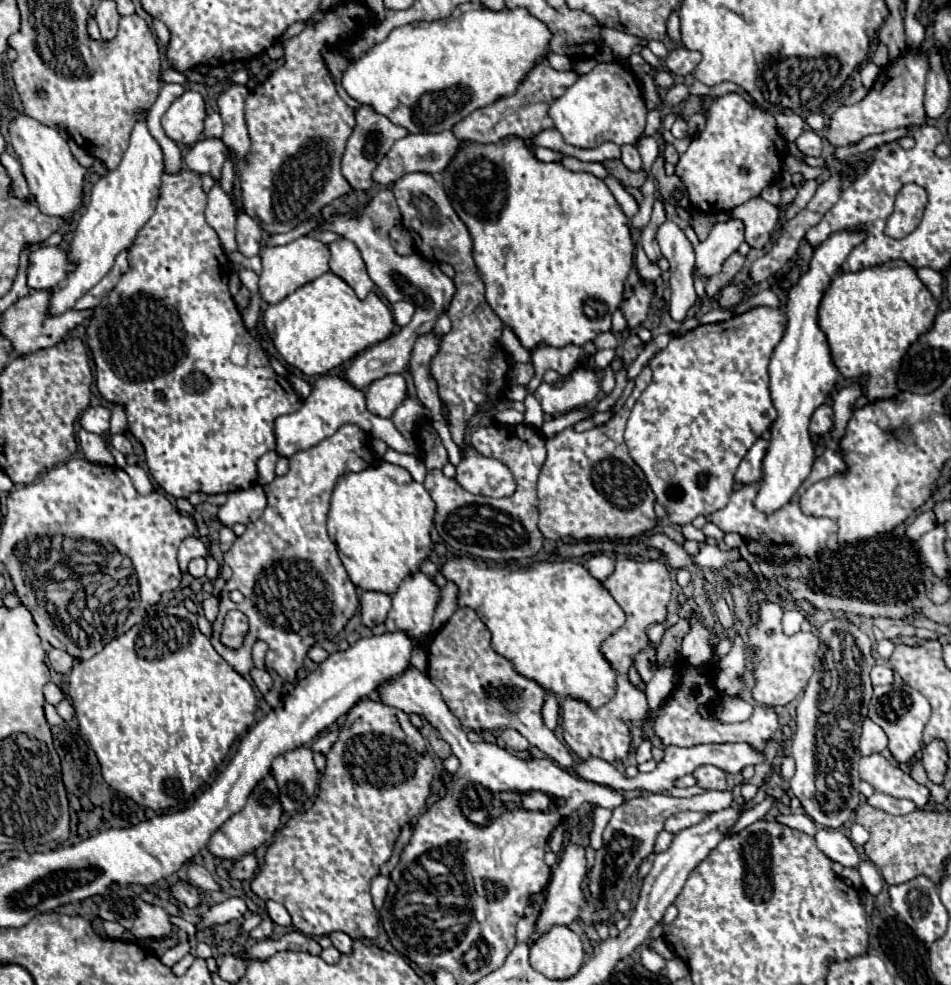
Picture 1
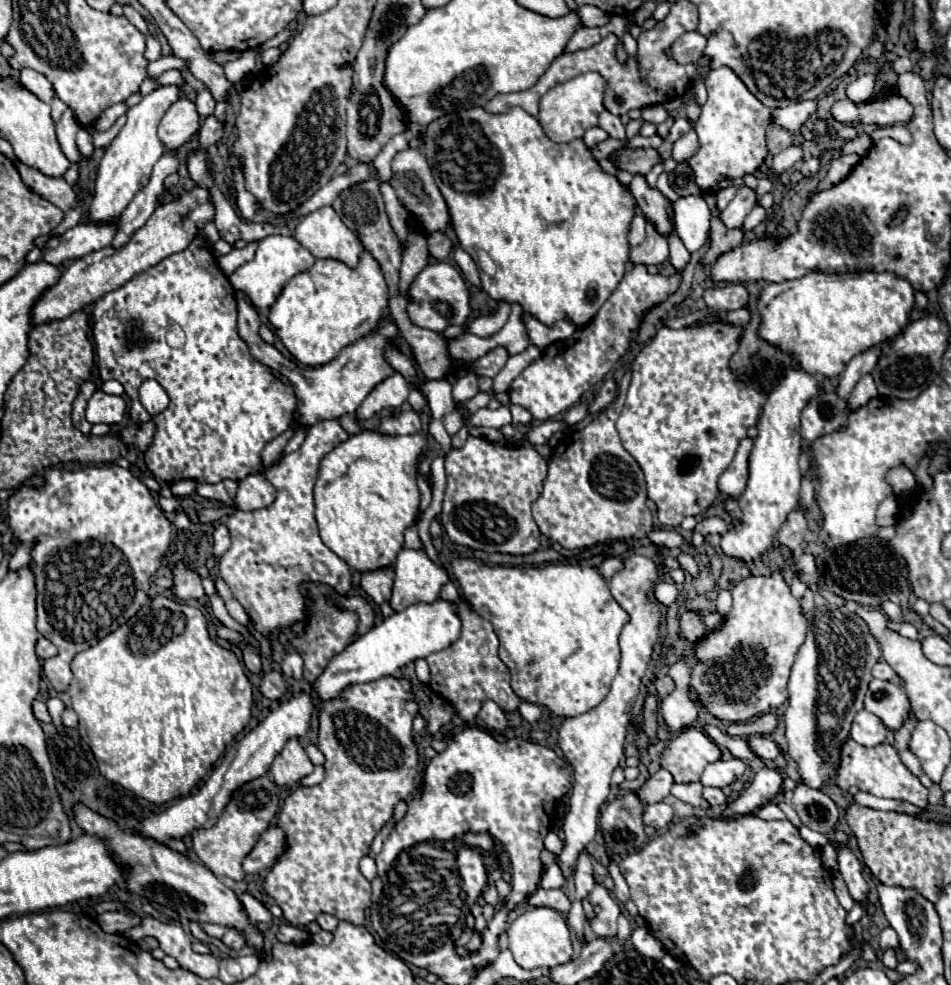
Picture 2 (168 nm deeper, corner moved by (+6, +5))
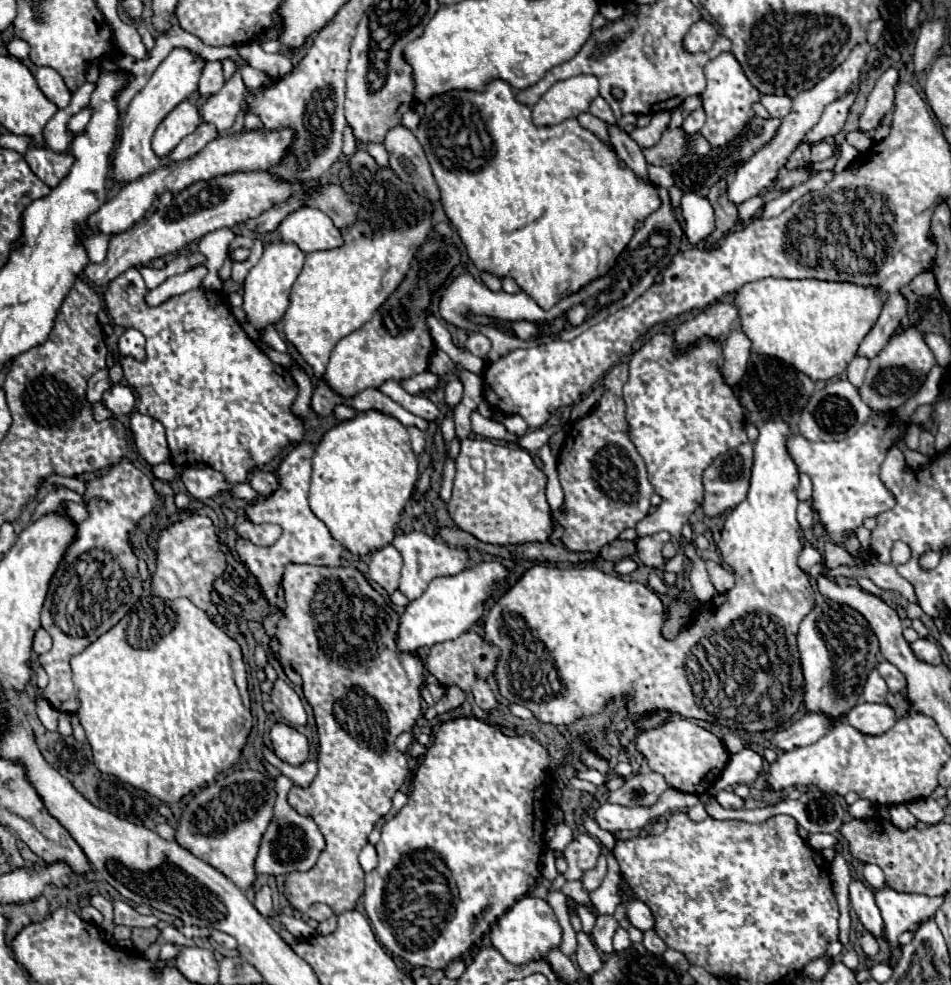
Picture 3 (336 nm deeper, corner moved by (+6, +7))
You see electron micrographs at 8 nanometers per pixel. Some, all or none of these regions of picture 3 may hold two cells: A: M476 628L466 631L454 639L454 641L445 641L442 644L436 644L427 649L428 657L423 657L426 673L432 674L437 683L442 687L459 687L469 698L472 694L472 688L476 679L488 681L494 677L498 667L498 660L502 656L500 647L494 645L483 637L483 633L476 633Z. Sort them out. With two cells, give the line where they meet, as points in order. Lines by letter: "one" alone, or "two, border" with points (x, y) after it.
A: one

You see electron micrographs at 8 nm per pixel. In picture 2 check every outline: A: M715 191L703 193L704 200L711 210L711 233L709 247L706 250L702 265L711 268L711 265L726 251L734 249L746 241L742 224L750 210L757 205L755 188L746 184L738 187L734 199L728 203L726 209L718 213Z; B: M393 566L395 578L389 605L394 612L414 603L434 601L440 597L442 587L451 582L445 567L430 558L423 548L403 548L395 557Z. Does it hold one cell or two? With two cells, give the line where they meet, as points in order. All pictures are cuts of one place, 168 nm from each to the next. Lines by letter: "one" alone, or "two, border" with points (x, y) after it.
A: two, border (721, 213), (719, 215), (720, 219), (728, 227), (741, 227)
B: one

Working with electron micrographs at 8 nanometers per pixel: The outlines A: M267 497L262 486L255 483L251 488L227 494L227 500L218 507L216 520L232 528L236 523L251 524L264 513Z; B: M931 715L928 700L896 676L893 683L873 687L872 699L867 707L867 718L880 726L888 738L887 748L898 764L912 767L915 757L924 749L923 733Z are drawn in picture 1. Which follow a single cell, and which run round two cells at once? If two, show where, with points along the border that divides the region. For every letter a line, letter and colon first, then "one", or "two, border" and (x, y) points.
A: one
B: one

